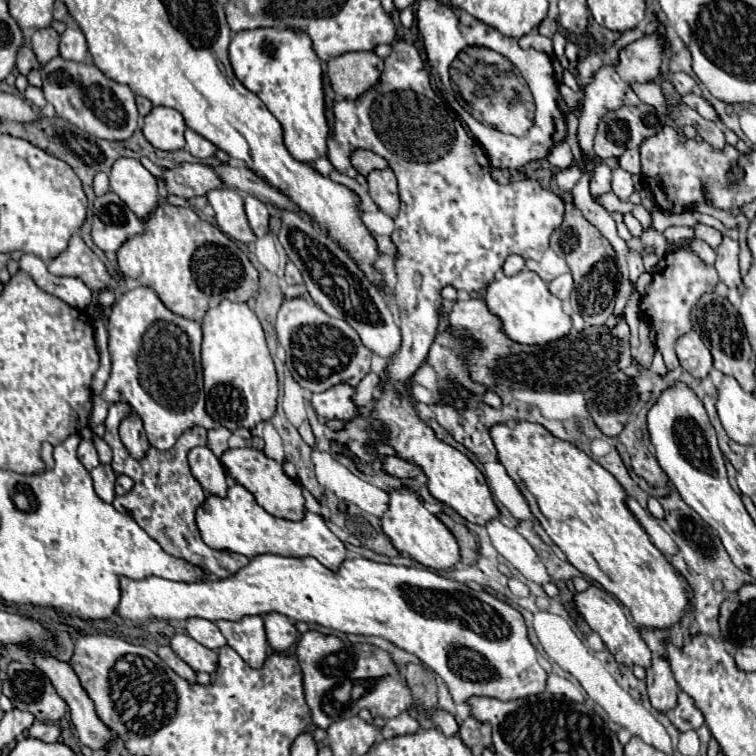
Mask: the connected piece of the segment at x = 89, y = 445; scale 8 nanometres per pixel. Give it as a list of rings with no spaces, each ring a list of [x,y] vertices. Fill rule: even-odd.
[[[81,440],[79,450],[77,450],[77,458],[81,460],[81,464],[83,464],[87,470],[91,470],[91,468],[95,468],[95,466],[99,464],[97,450],[95,450],[93,442],[89,442],[89,440]]]

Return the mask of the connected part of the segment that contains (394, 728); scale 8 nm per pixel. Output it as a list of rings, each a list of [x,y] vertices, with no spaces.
[[[401,712],[399,716],[385,722],[383,738],[389,740],[395,736],[403,736],[403,734],[415,734],[417,730],[419,730],[419,722],[415,718],[411,718],[407,712]]]

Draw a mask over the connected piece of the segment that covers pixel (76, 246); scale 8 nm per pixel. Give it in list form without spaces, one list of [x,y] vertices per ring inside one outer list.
[[[79,234],[69,240],[69,246],[61,256],[47,262],[47,268],[55,276],[77,276],[91,290],[105,290],[115,282],[103,262],[93,254],[91,248],[87,248]]]

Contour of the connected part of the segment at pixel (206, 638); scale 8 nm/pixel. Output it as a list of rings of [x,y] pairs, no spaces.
[[[189,618],[187,620],[187,632],[193,640],[197,640],[199,644],[203,644],[205,648],[217,652],[221,646],[227,644],[225,636],[221,634],[221,630],[217,628],[215,622],[211,620],[203,620],[203,618]]]

